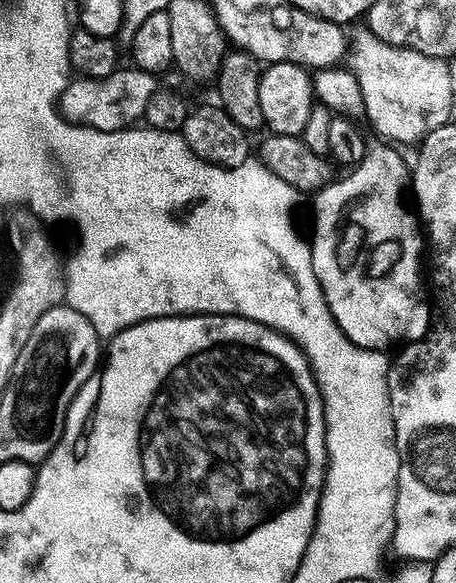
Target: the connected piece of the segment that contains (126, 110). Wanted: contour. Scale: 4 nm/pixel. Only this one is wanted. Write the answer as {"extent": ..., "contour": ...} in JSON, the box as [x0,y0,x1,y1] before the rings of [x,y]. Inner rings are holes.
{"extent":[57,69,156,131],"contour":[[[116,69],[109,77],[100,79],[72,78],[57,102],[63,118],[98,131],[121,131],[138,124],[146,116],[149,101],[155,96],[156,76],[149,71],[123,70]]]}

